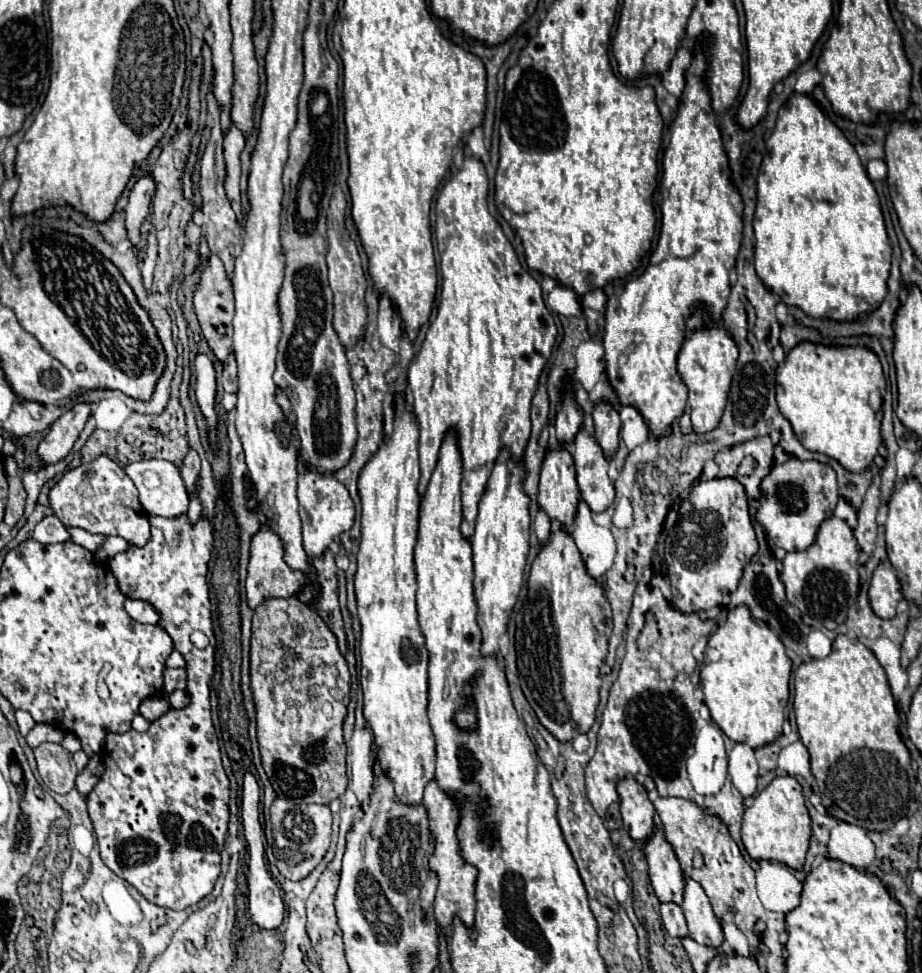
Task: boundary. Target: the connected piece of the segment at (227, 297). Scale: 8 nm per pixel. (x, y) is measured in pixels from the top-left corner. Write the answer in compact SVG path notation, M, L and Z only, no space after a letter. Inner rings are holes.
M210 257L210 265L202 273L202 281L194 293L194 309L200 321L200 329L208 345L212 347L214 355L224 361L228 351L232 349L232 339L230 339L230 327L232 327L232 317L234 317L234 297L232 297L232 283L226 279L224 265L218 257Z

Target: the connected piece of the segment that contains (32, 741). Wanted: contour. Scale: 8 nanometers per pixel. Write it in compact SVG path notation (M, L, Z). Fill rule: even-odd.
M42 723L42 725L36 725L28 735L26 735L26 741L28 741L28 745L32 747L32 749L36 749L40 743L44 743L44 741L50 741L50 743L62 743L62 733L56 729L56 727L52 727L52 725L48 725L48 723Z

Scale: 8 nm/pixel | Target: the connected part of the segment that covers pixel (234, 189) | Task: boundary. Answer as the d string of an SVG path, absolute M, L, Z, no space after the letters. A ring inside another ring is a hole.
M230 127L230 131L224 137L224 155L226 155L226 195L232 199L232 209L238 213L238 221L242 219L240 213L240 153L244 149L244 137L236 127Z

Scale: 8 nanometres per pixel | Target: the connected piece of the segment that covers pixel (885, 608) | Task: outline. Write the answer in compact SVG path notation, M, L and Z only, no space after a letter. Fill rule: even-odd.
M888 559L876 567L868 595L870 595L870 605L878 617L890 619L896 615L896 605L904 595L896 571Z

